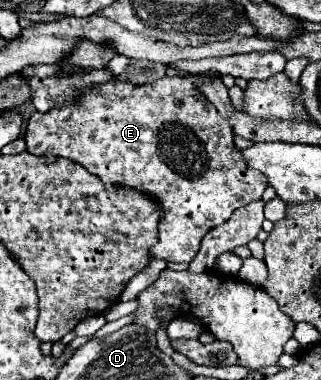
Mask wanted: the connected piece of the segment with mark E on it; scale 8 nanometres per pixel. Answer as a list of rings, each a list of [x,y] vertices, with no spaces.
[[[175,77],[157,79],[151,87],[107,83],[87,91],[77,105],[33,113],[25,131],[25,143],[29,153],[73,159],[105,183],[135,187],[157,199],[163,207],[163,219],[159,225],[159,243],[151,249],[151,255],[173,263],[193,261],[203,235],[223,223],[235,209],[251,203],[251,199],[259,199],[267,187],[267,179],[263,179],[259,171],[239,171],[239,167],[235,167],[237,147],[233,145],[229,121],[199,95],[193,83]]]

